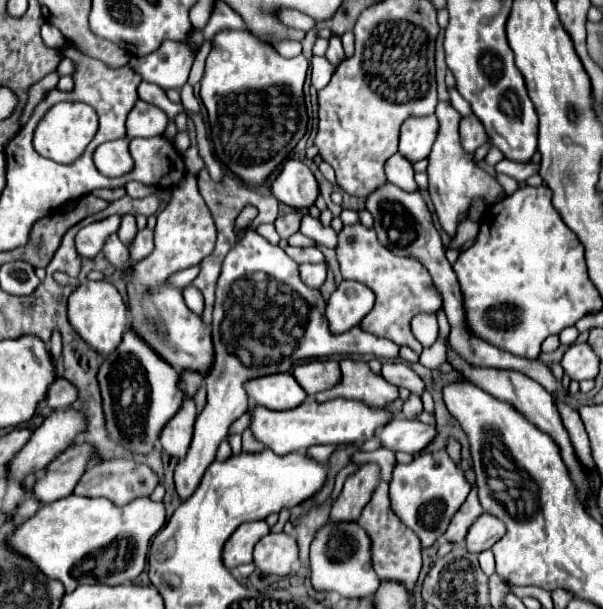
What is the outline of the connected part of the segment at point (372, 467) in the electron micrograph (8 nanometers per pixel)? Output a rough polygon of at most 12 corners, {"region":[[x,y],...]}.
{"region":[[363,464],[345,480],[329,522],[357,522],[379,482],[379,466]]}

